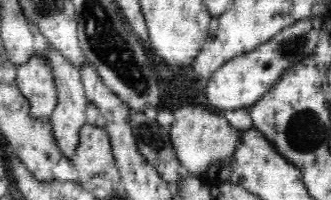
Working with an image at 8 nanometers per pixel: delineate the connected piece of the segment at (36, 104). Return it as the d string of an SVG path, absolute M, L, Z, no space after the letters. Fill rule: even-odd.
M40 54L20 64L16 70L16 87L29 100L33 118L50 118L57 106L57 89L48 60Z

